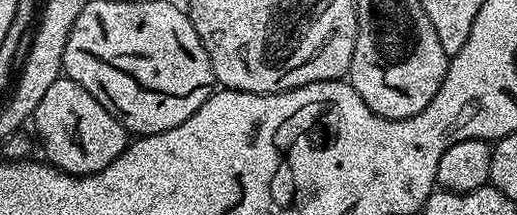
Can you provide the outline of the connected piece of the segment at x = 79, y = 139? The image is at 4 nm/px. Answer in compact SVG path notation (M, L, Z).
M62 77L47 89L43 101L35 109L31 120L32 126L37 126L37 135L45 146L44 158L60 171L68 175L90 175L99 173L125 152L127 146L127 132L125 126L87 89L83 89L77 82L68 77Z

